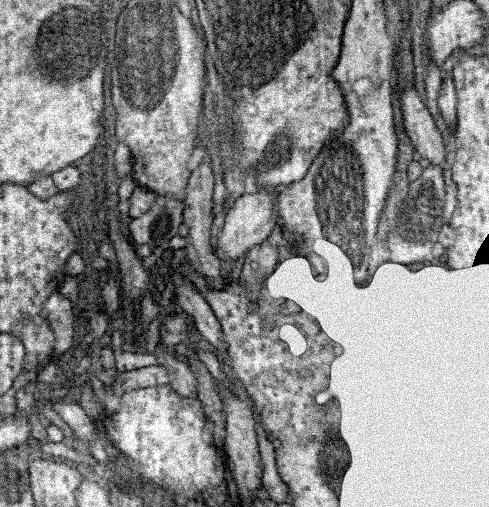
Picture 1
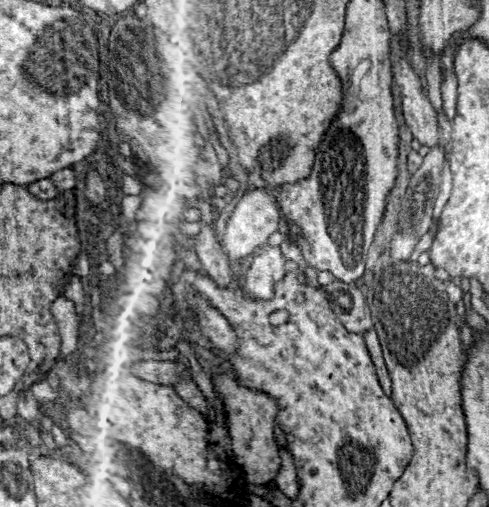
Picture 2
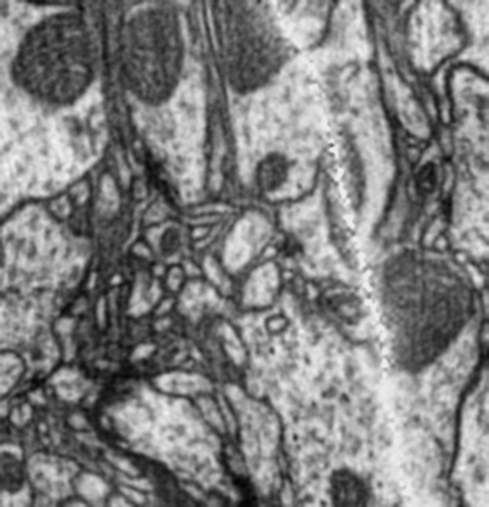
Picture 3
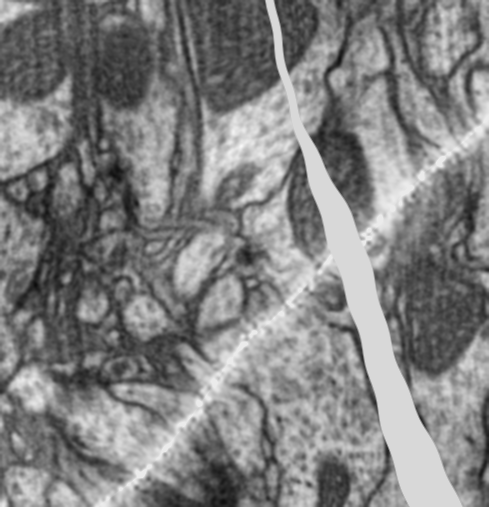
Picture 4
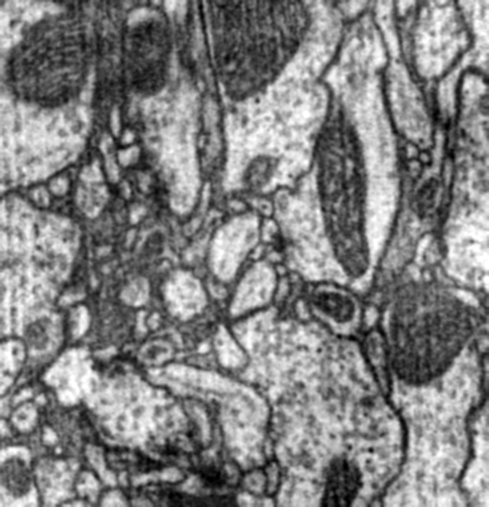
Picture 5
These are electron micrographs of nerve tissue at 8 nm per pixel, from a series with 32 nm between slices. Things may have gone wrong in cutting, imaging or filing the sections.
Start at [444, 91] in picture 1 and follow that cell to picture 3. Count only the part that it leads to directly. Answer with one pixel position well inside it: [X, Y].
[444, 107]

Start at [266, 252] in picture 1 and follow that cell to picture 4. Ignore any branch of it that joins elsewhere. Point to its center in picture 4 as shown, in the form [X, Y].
[222, 304]

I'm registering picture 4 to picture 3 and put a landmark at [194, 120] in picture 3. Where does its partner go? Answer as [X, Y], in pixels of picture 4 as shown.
[162, 136]

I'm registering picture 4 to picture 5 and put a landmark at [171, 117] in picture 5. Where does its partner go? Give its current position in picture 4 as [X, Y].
[147, 130]

